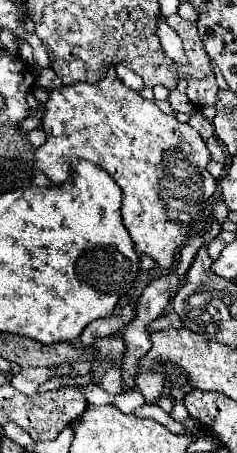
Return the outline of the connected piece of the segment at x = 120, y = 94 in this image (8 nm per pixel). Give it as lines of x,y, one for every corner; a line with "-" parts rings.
115,65
107,67
107,73
97,83
73,83
49,91
43,115
43,131
47,141
35,149
33,159
41,173
45,173
55,185
61,185
69,177
69,167
77,159
87,159
105,169
117,185
123,189
123,223
139,253
151,255
159,267
171,267
175,253
185,245
187,237
201,231
205,225
205,205
211,199
217,179
207,171
211,153
201,135
175,119
165,115
153,101
143,99
137,91
129,89
117,75

